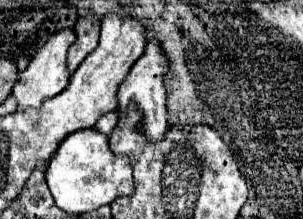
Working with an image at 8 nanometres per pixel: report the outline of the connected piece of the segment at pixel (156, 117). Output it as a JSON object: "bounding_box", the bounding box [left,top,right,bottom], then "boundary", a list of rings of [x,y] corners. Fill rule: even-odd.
{"bounding_box":[118,40,170,140],"boundary":[[[150,40],[146,46],[146,52],[138,58],[138,62],[132,66],[130,74],[126,76],[126,80],[122,82],[120,90],[118,90],[118,98],[120,98],[120,106],[118,106],[118,114],[124,116],[128,104],[134,100],[138,104],[138,108],[144,112],[144,128],[142,134],[150,140],[160,140],[168,128],[168,116],[166,116],[166,86],[164,86],[164,78],[166,72],[170,68],[170,62],[166,60],[166,54],[162,52],[162,46],[158,40]]]}

